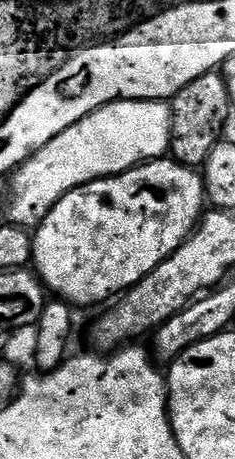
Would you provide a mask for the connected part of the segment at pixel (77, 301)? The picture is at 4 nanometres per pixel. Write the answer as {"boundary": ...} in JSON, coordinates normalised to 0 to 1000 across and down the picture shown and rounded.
{"boundary":[[[732,342],[647,346],[634,355],[591,355],[557,373],[366,399],[255,429],[204,473],[187,473],[179,488],[140,505],[140,588],[217,645],[319,671],[383,669],[447,651],[481,654],[630,603],[664,577],[732,560],[732,551],[783,534],[860,475],[877,440],[877,410],[855,379]]]}

